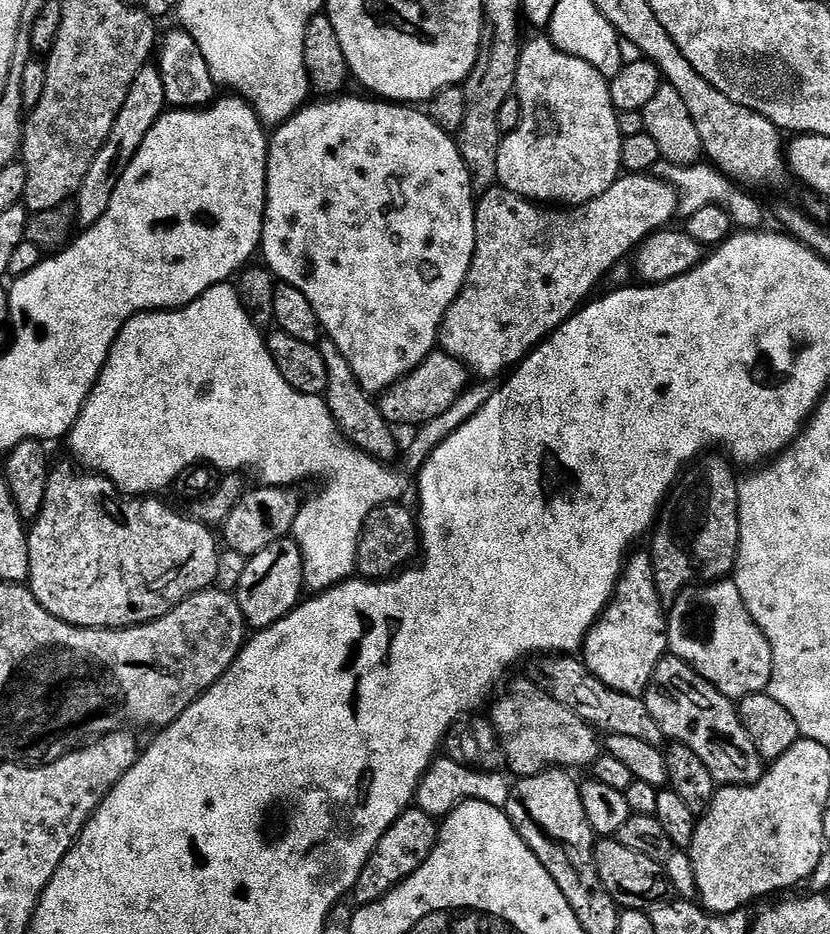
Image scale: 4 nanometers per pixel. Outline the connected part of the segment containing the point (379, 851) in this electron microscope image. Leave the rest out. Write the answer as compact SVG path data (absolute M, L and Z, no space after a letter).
M415 806L405 808L404 813L386 830L386 834L382 834L378 846L374 846L362 874L358 874L358 882L350 893L351 899L356 899L355 903L363 906L378 902L390 894L390 890L397 888L406 878L410 878L410 874L423 866L434 850L437 835L438 824L433 817Z

